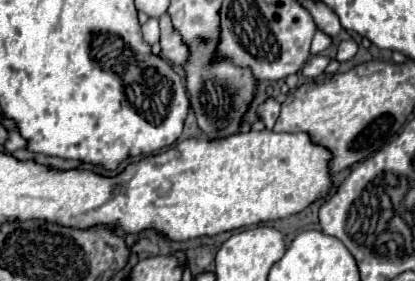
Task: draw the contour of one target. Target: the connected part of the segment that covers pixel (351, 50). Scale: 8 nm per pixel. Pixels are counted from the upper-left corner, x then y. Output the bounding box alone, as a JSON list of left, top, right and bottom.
[337,39,357,61]

